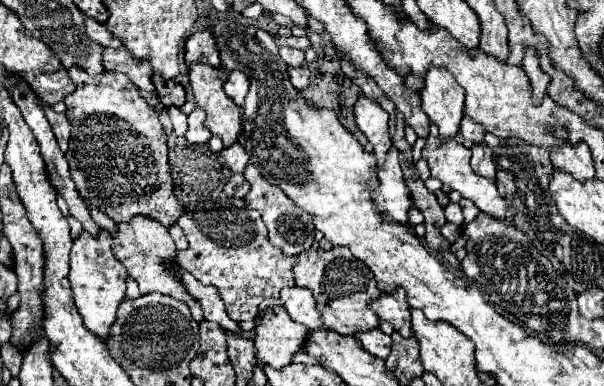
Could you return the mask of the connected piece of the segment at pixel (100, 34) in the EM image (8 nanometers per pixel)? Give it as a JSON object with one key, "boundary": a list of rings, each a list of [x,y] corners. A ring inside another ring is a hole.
{"boundary":[[[85,18],[85,28],[87,28],[87,34],[89,34],[95,42],[99,42],[99,44],[103,44],[103,46],[107,46],[107,48],[121,48],[121,46],[123,46],[123,42],[119,42],[115,36],[111,36],[109,30],[107,30],[103,24],[95,22],[93,18]]]}

